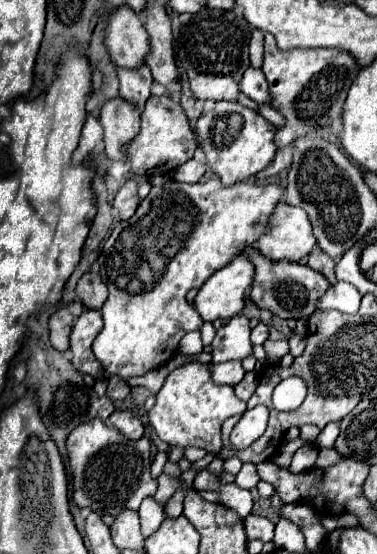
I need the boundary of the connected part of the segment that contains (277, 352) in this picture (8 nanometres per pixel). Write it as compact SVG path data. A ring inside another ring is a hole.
M281 338L279 342L267 340L263 346L265 346L265 350L267 350L267 360L269 360L269 358L281 358L281 356L289 354L289 342L287 342L287 338Z

